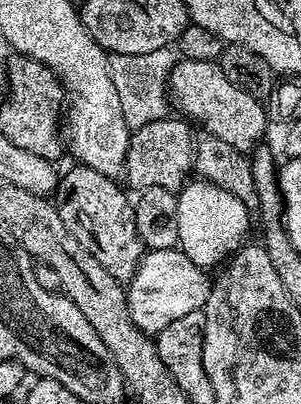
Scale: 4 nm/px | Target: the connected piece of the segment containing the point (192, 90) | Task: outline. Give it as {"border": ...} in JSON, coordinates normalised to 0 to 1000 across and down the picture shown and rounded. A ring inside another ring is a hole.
{"border":[[[591,149],[571,168],[558,205],[558,252],[578,262],[608,295],[628,297],[648,314],[674,312],[701,342],[744,347],[801,381],[827,384],[857,369],[884,332],[884,272],[850,238],[784,218],[757,188],[744,188],[724,153],[678,149]]]}

